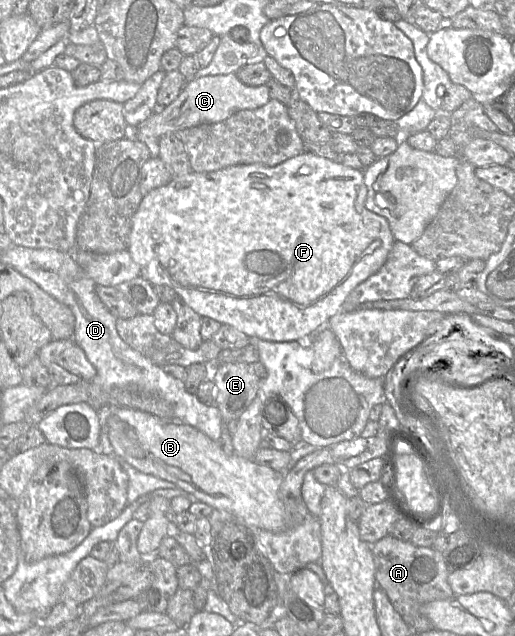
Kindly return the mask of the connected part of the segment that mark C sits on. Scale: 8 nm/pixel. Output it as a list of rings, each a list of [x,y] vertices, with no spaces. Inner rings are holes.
[[[236,73],[227,75],[208,75],[188,79],[179,96],[168,106],[157,109],[136,128],[130,136],[141,141],[149,137],[161,137],[168,132],[178,132],[204,123],[223,121],[240,110],[257,109],[269,100],[269,89],[266,85],[248,86],[242,83]]]

